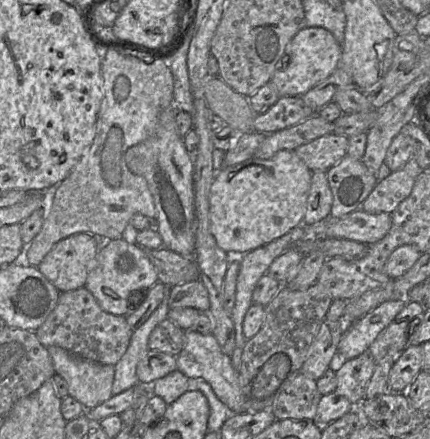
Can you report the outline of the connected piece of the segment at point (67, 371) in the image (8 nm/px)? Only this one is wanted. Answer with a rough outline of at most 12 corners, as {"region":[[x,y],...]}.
{"region":[[47,351],[85,411],[112,397],[114,366]]}

